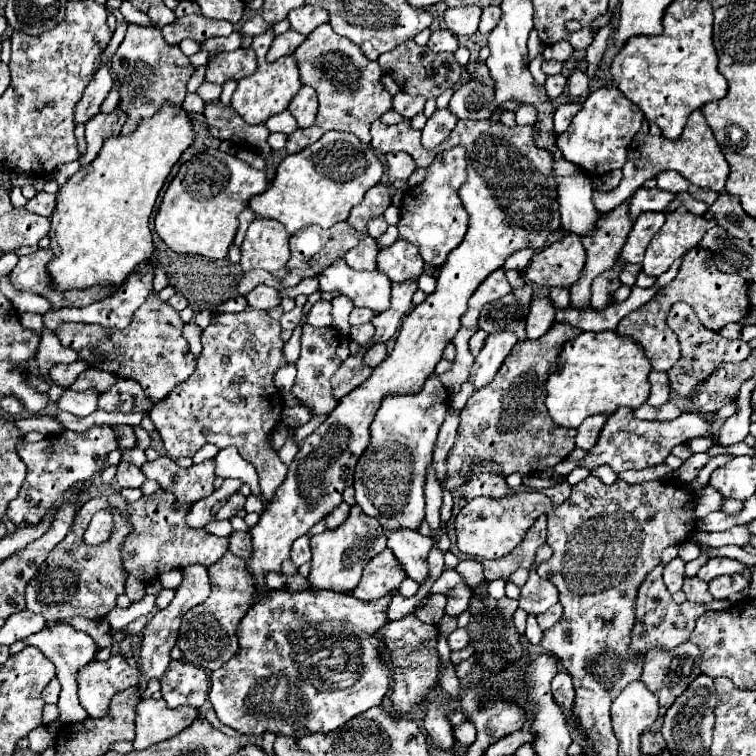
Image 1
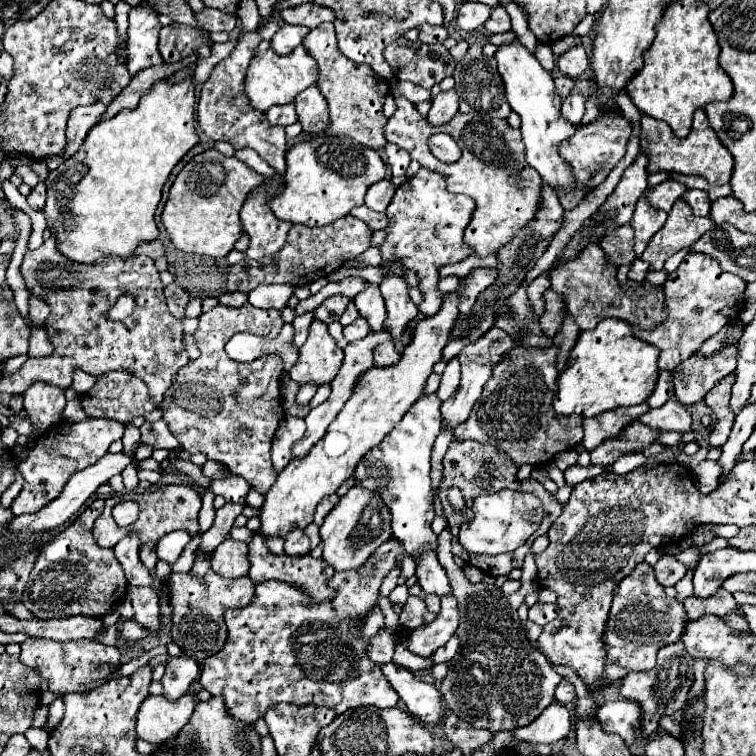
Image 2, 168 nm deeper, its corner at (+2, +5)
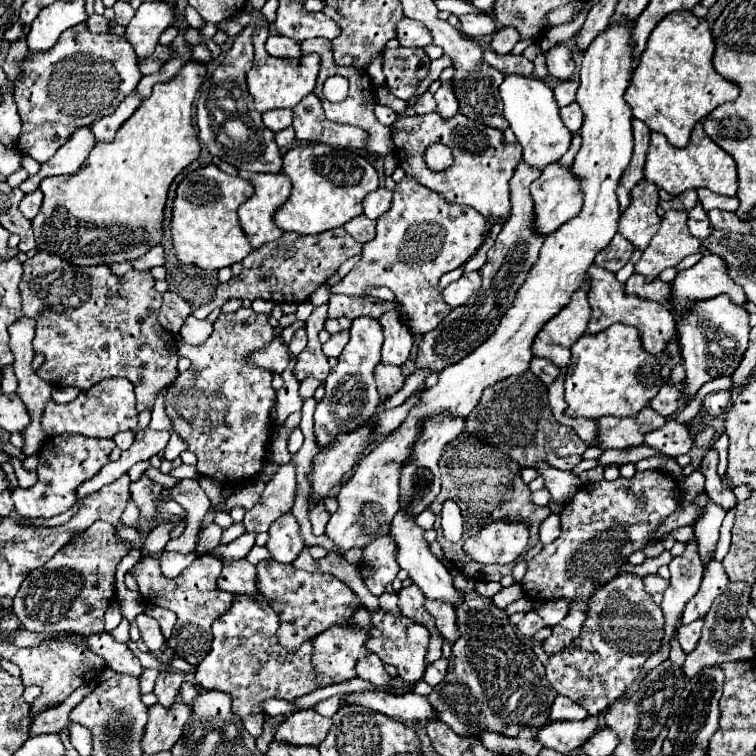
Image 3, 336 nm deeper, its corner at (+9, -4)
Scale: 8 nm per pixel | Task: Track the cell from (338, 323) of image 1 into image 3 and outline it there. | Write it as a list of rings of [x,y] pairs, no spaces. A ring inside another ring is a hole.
[[[405,176],[393,190],[391,208],[377,218],[377,236],[363,246],[361,262],[331,288],[331,294],[363,298],[367,288],[387,286],[405,310],[411,332],[427,334],[451,312],[437,290],[439,278],[463,266],[483,244],[487,232],[489,224],[477,210],[449,204],[437,192]]]

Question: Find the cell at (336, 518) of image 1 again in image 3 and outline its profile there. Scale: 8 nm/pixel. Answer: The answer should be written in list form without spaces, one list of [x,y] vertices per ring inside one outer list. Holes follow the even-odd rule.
[[[319,502],[317,506],[313,506],[309,510],[309,520],[313,524],[313,534],[315,536],[321,536],[325,532],[325,524],[327,524],[329,518],[331,518],[331,512],[327,512],[327,508],[325,508],[323,502]]]

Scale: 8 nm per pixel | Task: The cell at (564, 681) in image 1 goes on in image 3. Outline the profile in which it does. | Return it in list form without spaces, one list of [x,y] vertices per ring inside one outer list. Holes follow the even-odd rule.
[[[557,696],[551,706],[551,720],[585,720],[589,714],[565,696]]]

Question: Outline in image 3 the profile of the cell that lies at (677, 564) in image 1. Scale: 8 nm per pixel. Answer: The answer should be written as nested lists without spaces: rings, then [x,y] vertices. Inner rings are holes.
[[[649,574],[649,576],[643,578],[643,582],[645,582],[647,594],[651,594],[651,596],[657,594],[657,592],[663,592],[669,586],[669,582],[665,578],[661,578],[659,574]]]

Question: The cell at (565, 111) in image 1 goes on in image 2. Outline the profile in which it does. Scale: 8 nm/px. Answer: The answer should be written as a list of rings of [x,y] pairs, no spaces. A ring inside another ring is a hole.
[[[572,93],[570,97],[566,97],[562,103],[562,117],[568,119],[572,125],[580,125],[584,117],[584,101],[586,99],[578,93]]]

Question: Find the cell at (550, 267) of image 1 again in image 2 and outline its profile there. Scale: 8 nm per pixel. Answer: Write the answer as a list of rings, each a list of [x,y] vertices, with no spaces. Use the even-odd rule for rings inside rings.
[[[590,243],[584,251],[580,251],[580,255],[574,261],[568,261],[568,263],[552,269],[550,283],[556,293],[564,295],[564,299],[568,303],[568,311],[572,313],[572,317],[580,329],[592,329],[602,319],[616,317],[616,319],[628,321],[630,325],[634,325],[642,331],[652,331],[654,325],[660,325],[668,317],[668,313],[664,309],[666,301],[664,301],[662,285],[654,287],[648,281],[636,283],[630,279],[620,283],[616,279],[616,265],[606,259],[606,255],[598,243]]]

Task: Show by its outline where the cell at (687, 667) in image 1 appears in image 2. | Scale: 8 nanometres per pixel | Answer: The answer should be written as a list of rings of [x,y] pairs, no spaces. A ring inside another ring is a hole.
[[[682,641],[666,645],[658,651],[658,661],[652,673],[630,673],[620,687],[620,695],[628,701],[636,701],[642,707],[642,735],[648,739],[658,733],[660,719],[664,715],[672,717],[676,711],[680,711],[686,705],[686,695],[694,681],[694,659],[688,657],[688,651],[684,649]]]

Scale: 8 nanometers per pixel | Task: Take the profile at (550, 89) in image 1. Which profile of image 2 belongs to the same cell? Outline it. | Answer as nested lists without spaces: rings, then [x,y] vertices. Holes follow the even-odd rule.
[[[558,75],[556,77],[556,89],[558,89],[558,95],[562,97],[562,99],[566,99],[568,95],[570,95],[570,91],[574,89],[574,79],[568,79],[568,77],[564,77],[564,75]]]

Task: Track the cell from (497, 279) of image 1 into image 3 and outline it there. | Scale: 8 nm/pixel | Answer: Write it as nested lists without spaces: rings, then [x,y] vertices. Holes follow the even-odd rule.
[[[471,272],[471,274],[463,274],[457,282],[449,284],[445,290],[443,290],[443,300],[451,306],[451,308],[457,308],[457,306],[463,306],[469,296],[481,286],[481,276],[479,272]]]

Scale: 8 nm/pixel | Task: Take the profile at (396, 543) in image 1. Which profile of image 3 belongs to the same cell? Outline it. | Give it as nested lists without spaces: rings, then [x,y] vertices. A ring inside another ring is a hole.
[[[425,598],[425,610],[435,618],[435,624],[437,624],[437,630],[441,632],[441,636],[453,644],[457,640],[453,606],[447,604],[447,602],[441,602],[441,600]]]

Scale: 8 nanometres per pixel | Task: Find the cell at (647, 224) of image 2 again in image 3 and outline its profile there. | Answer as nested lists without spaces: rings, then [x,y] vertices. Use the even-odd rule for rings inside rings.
[[[641,180],[631,194],[631,206],[619,218],[619,232],[635,246],[635,250],[645,250],[659,230],[661,218],[657,216],[657,186]]]

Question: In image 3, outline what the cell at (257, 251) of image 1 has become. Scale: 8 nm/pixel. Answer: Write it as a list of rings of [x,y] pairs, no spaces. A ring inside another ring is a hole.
[[[241,170],[239,176],[247,178],[255,186],[255,194],[245,204],[239,206],[239,222],[241,222],[241,228],[247,236],[247,240],[251,242],[251,246],[261,248],[263,244],[275,242],[279,236],[283,236],[283,230],[279,226],[275,226],[275,222],[273,222],[273,214],[289,198],[291,182],[281,172],[279,174],[255,174],[255,172]]]

